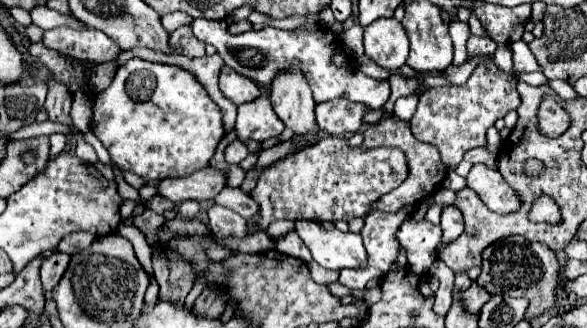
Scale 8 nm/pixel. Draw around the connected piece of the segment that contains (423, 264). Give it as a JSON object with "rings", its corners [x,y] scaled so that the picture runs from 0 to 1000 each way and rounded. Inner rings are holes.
{"rings":[[[695,671],[681,689],[675,726],[681,750],[695,762],[695,805],[702,829],[729,829],[733,805],[743,793],[743,750],[753,732],[753,695],[726,671]]]}

